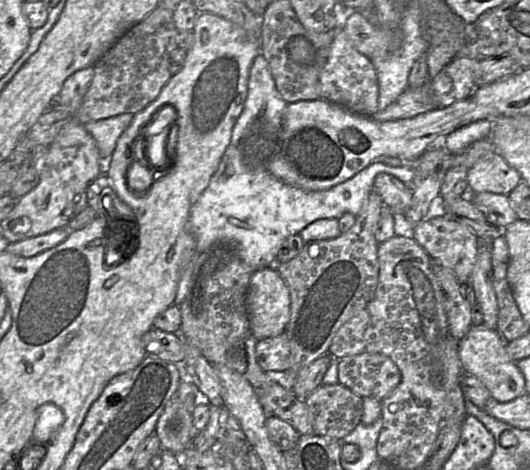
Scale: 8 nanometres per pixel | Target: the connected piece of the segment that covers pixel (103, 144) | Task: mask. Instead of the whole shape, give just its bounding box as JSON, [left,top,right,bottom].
[84,113,134,175]

